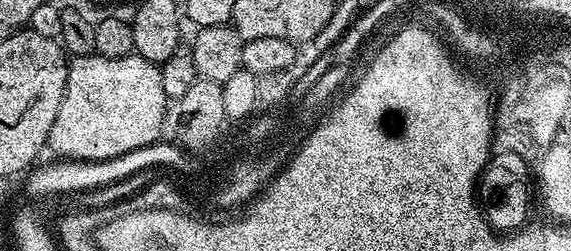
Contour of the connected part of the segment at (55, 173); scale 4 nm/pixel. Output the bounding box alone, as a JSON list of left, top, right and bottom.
[27,140,188,202]

